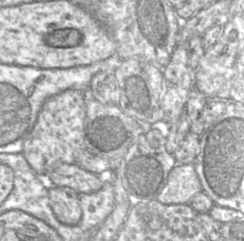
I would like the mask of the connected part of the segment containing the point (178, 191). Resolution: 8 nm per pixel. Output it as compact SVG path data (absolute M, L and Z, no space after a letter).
M176 164L168 174L167 182L156 200L165 205L189 204L202 190L193 164Z

